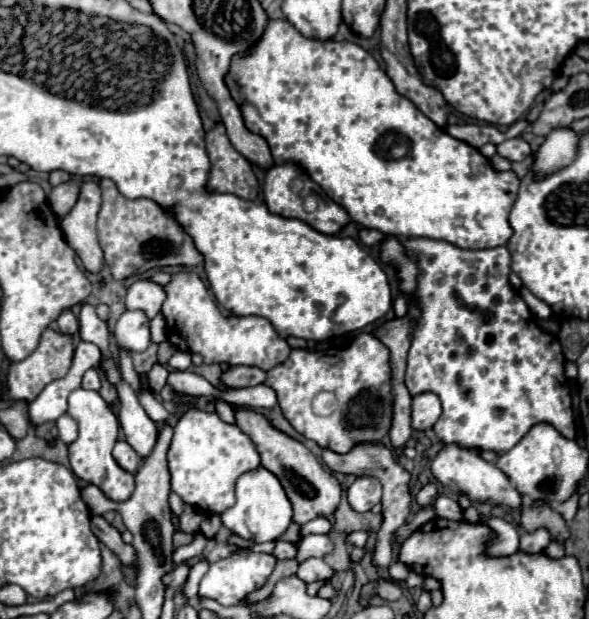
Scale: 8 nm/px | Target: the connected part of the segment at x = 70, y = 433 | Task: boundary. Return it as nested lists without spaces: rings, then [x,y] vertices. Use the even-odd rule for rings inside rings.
[[[67,413],[57,419],[57,429],[59,429],[59,439],[65,445],[69,445],[69,443],[73,443],[77,439],[77,435],[75,435],[75,421]]]

